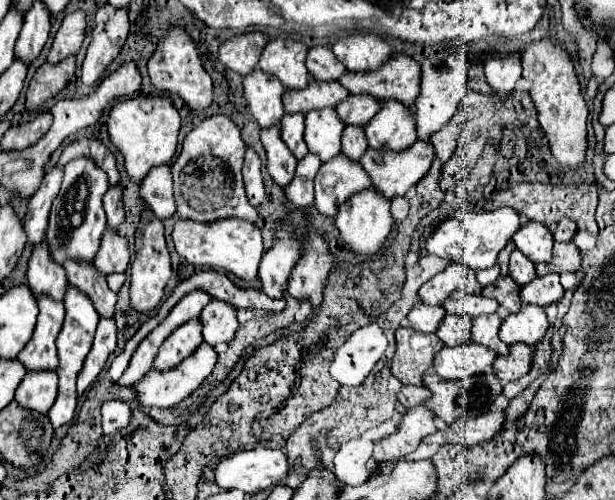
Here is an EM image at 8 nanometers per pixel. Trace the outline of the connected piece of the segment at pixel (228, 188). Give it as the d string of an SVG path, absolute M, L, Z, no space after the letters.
M213 115L201 121L183 141L181 155L175 159L173 193L177 203L177 215L181 219L193 219L211 223L219 219L243 219L257 223L257 209L253 209L245 197L241 167L243 153L247 151L239 127L225 115Z

